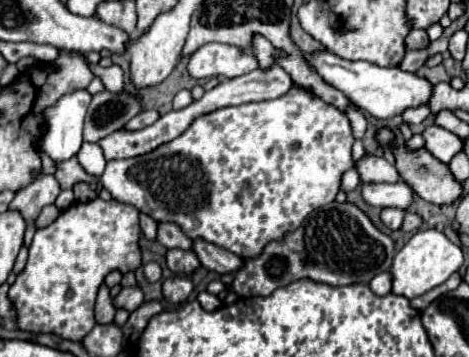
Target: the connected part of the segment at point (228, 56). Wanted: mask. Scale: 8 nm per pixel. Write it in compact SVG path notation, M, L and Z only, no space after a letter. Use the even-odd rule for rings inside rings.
M209 42L189 56L187 72L193 78L235 78L257 68L257 60L237 46Z

